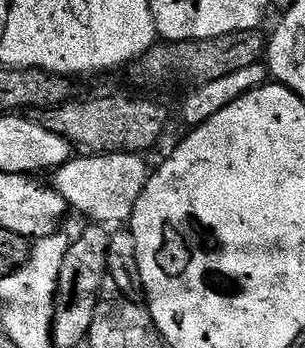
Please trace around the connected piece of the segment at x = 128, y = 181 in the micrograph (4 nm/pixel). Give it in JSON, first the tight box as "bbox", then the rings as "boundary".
{"bbox":[54,153,150,223],"boundary":[[[139,153],[76,155],[55,170],[54,188],[66,199],[71,210],[77,209],[82,216],[89,217],[89,222],[128,223],[150,176],[150,165],[144,160]]]}

